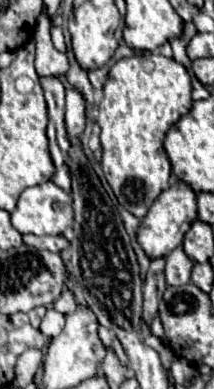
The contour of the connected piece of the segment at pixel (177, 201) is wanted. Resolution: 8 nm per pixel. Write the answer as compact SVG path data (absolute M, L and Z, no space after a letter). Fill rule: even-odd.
M174 181L166 191L162 191L158 195L158 199L150 207L148 215L138 225L136 239L138 239L140 247L144 249L144 253L150 259L158 259L158 257L166 257L170 251L180 247L182 239L192 223L192 215L196 215L196 193L190 191L190 187L186 187L186 183Z

